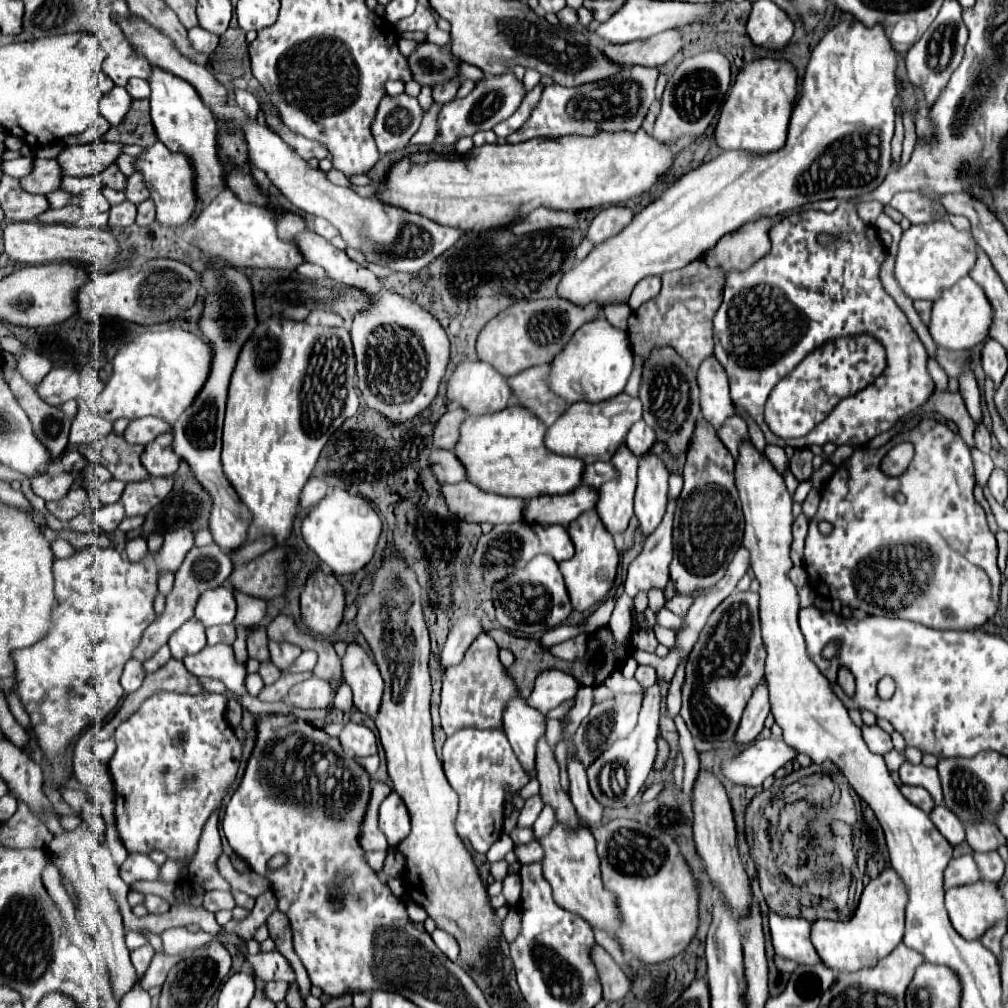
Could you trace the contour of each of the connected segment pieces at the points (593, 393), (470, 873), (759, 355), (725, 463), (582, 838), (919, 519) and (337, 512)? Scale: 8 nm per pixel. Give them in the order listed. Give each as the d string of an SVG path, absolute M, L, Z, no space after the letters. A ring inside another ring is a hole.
M605 316L597 318L597 322L587 322L577 330L573 342L565 346L565 354L551 362L551 376L549 386L561 398L569 400L571 404L585 400L585 402L603 402L609 400L625 390L633 368L633 352L625 332L613 328Z
M391 546L385 558L375 566L371 576L371 590L357 598L357 614L353 624L365 636L373 658L379 666L379 672L385 680L385 694L381 702L381 710L375 718L379 738L387 758L387 772L393 782L393 790L403 798L409 816L411 816L411 834L397 846L397 850L405 858L405 888L417 904L421 904L427 916L437 924L437 928L449 932L457 938L461 946L461 960L471 966L481 958L481 950L485 950L485 942L489 946L497 946L497 938L501 936L501 924L495 916L495 910L489 904L487 890L479 878L479 872L473 864L471 854L463 846L461 838L455 832L455 816L457 816L457 794L449 786L443 766L435 756L433 734L431 734L431 714L429 714L429 698L431 698L431 676L429 676L429 632L423 618L423 602L421 602L421 586L417 582L411 566L399 556L397 548Z
M839 202L837 210L827 214L819 210L807 210L799 214L791 214L777 222L771 230L771 252L755 262L751 268L739 272L731 270L727 274L727 282L723 288L723 302L713 316L713 336L715 336L715 358L725 368L729 376L731 386L731 400L741 410L741 416L751 416L755 424L765 434L767 444L785 446L787 442L777 438L763 420L763 408L767 402L769 392L773 386L787 376L809 352L825 344L827 340L835 336L853 336L869 332L875 338L879 338L887 352L887 368L883 374L869 384L865 390L857 392L855 396L843 399L833 408L833 412L817 424L805 438L803 444L809 448L811 444L823 446L827 442L833 442L835 446L849 444L853 448L859 448L867 444L871 438L875 438L881 432L889 432L903 416L915 412L919 406L923 406L931 394L933 394L933 380L927 372L927 350L921 344L919 336L911 328L905 312L895 304L895 300L883 290L879 282L879 266L887 256L885 246L879 240L879 232L875 226L865 224L859 216L853 204ZM821 230L835 230L839 234L839 242L833 246L819 246L817 234Z
M705 420L697 424L697 434L693 434L693 446L689 446L685 462L685 486L677 500L675 520L673 520L673 562L669 566L671 582L681 596L691 596L695 590L715 586L729 562L733 560L735 550L743 542L743 512L741 500L735 486L735 460L721 446L719 436Z
M555 822L551 832L539 838L539 844L543 846L543 876L551 882L555 902L585 918L593 928L601 928L613 936L613 930L617 930L617 906L613 896L603 888L593 834L587 828L567 830L561 822Z
M923 420L917 428L899 434L897 438L893 438L887 446L879 448L879 450L855 450L855 454L851 456L851 460L845 460L837 472L831 476L831 480L825 484L823 492L821 492L821 504L817 514L811 518L809 522L809 534L805 540L805 570L809 576L811 586L815 588L817 594L825 594L831 600L839 600L843 606L849 606L851 610L859 608L861 602L885 602L885 616L897 616L897 618L905 618L905 620L915 620L919 624L931 626L931 628L939 628L939 630L971 630L971 628L979 628L983 626L995 612L999 606L999 592L1001 588L1001 571L997 568L997 540L991 534L989 526L987 526L987 516L985 510L981 508L981 504L977 504L975 496L973 496L973 486L975 486L975 470L973 470L973 460L969 454L969 446L963 442L963 438L955 432L951 432L945 424L935 422L935 420ZM897 442L911 442L915 446L915 456L909 464L909 468L897 476L897 478L889 478L879 470L879 462L883 458L883 454L895 446ZM901 490L905 494L905 502L899 504L893 498L893 492ZM821 520L827 520L829 524L833 524L831 534L821 534L817 524Z
M331 488L323 500L319 500L303 518L301 534L305 544L335 572L353 574L359 572L375 554L375 546L381 534L381 518L363 496L351 496L343 488Z

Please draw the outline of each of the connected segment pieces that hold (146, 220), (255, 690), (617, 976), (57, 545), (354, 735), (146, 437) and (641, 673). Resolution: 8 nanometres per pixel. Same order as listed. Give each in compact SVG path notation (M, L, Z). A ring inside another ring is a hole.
M145 200L145 202L141 202L139 206L137 206L137 226L149 226L149 224L153 224L153 220L155 220L155 206L153 206L153 202L149 202L149 200Z
M247 674L245 686L247 686L247 692L249 692L251 696L259 696L259 692L263 690L263 680L261 680L259 674Z
M599 944L591 946L591 960L597 968L597 976L603 986L603 998L609 1002L621 1000L629 990L629 978L625 976L625 972Z
M55 540L51 546L53 546L53 554L55 554L57 558L67 558L69 554L75 552L73 546L71 546L67 540Z
M355 722L345 724L339 734L339 740L341 740L341 746L351 750L355 756L377 754L375 734L365 724L355 724Z
M147 416L147 418L139 418L139 420L131 420L131 424L125 430L125 440L129 444L141 444L147 446L149 442L153 442L157 436L165 434L169 430L169 424L163 418L157 416Z
M639 666L637 672L635 672L635 680L643 686L643 688L649 688L657 682L657 674L655 674L655 668L651 666Z

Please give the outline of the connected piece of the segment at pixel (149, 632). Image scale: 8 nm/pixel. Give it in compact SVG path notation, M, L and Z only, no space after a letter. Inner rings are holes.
M209 544L209 546L203 546L203 548L191 548L187 552L181 568L175 574L175 584L173 584L173 590L167 596L163 614L143 632L143 638L141 638L139 646L133 650L133 656L131 658L133 660L139 660L139 662L149 660L157 652L157 648L161 648L161 646L167 644L169 636L175 630L179 630L189 618L193 618L193 606L195 606L199 594L203 590L213 588L213 586L221 586L231 574L233 574L233 562L231 562L231 558L227 556L227 552L221 546Z

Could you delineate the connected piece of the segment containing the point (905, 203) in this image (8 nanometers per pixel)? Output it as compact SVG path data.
M897 192L891 200L891 206L909 218L911 224L933 220L933 206L929 206L929 202L925 202L919 192Z

